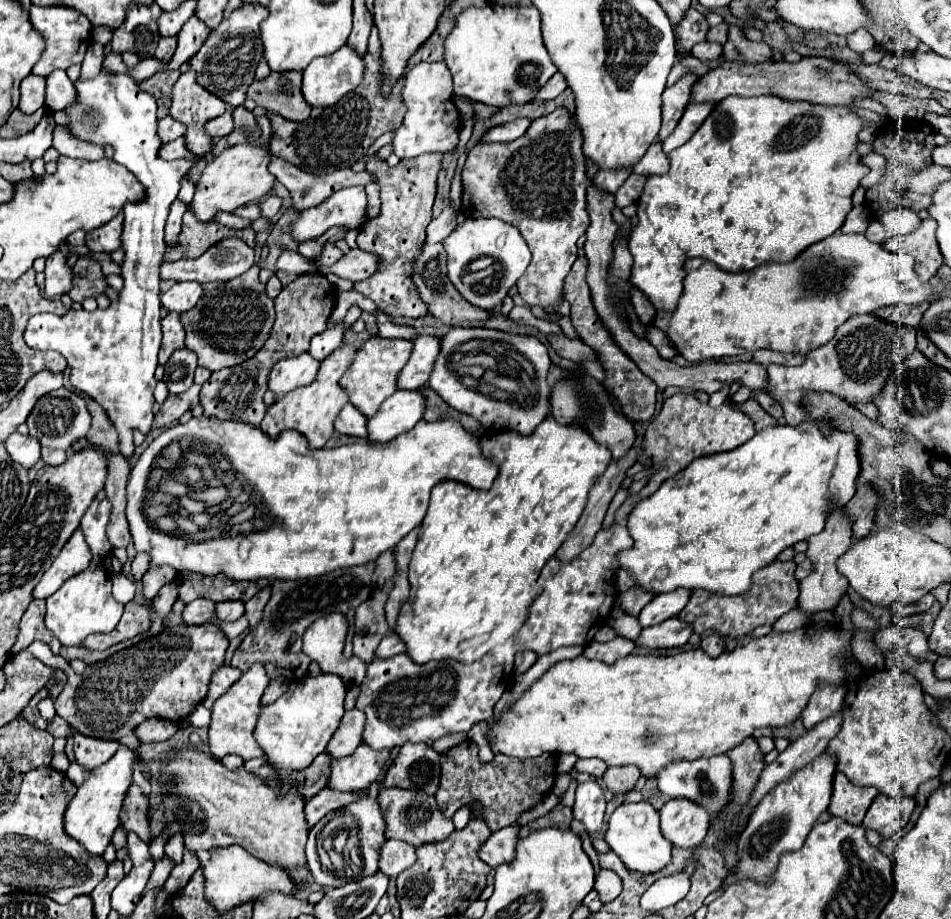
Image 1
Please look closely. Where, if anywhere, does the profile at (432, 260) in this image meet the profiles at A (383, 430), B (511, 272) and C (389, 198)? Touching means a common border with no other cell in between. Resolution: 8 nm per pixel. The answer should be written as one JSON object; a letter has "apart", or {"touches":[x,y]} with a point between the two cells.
{"A":"apart","B":{"touches":[456,288]},"C":{"touches":[415,284]}}

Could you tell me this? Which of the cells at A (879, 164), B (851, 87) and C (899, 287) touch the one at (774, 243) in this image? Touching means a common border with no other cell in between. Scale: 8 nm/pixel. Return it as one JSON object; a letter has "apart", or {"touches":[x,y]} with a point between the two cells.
{"A":{"touches":[866,172]},"B":{"touches":[785,99]},"C":{"touches":[739,271]}}

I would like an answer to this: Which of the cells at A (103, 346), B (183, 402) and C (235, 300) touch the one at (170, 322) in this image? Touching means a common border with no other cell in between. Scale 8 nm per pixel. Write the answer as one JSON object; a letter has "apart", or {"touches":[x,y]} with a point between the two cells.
{"A":{"touches":[160,342]},"B":"apart","C":{"touches":[183,328]}}

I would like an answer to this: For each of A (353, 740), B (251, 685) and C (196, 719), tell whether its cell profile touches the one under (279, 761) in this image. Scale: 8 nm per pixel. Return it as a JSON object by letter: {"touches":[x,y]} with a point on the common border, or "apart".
{"A":{"touches":[335,730]},"B":{"touches":[253,732]},"C":"apart"}

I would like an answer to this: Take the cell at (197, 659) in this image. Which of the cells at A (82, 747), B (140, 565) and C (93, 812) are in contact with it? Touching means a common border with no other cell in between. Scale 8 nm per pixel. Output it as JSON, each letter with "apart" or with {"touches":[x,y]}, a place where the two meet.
{"A":{"touches":[99,738]},"B":"apart","C":{"touches":[129,748]}}

